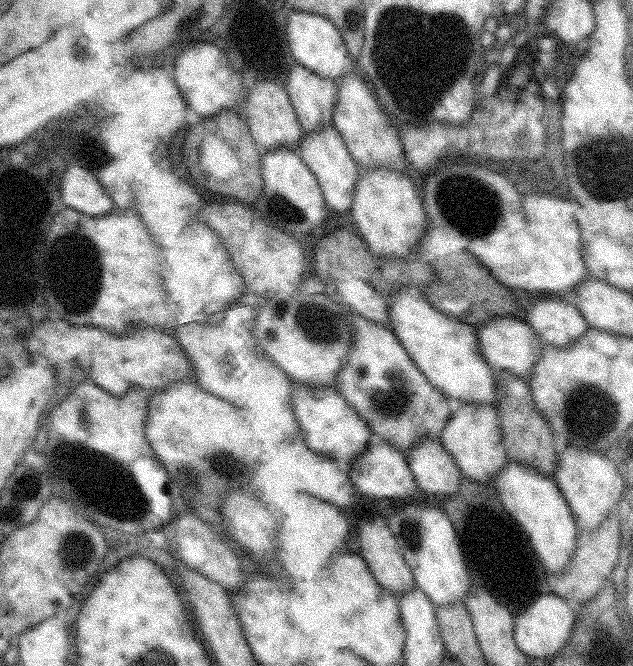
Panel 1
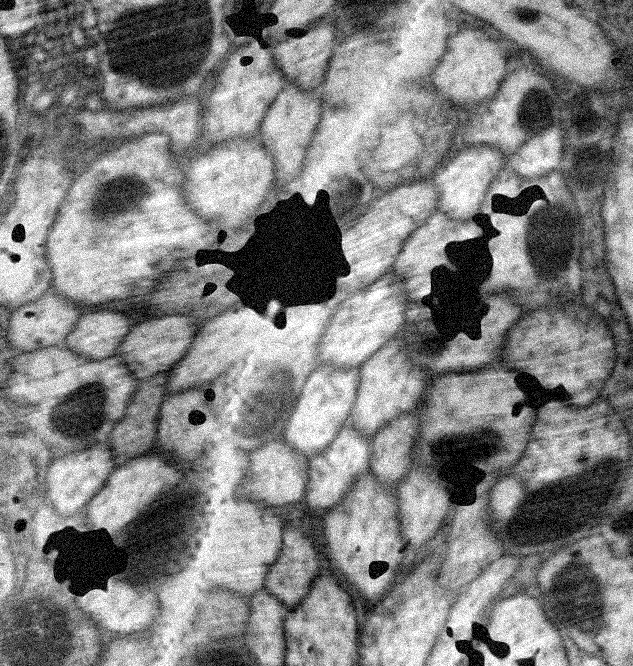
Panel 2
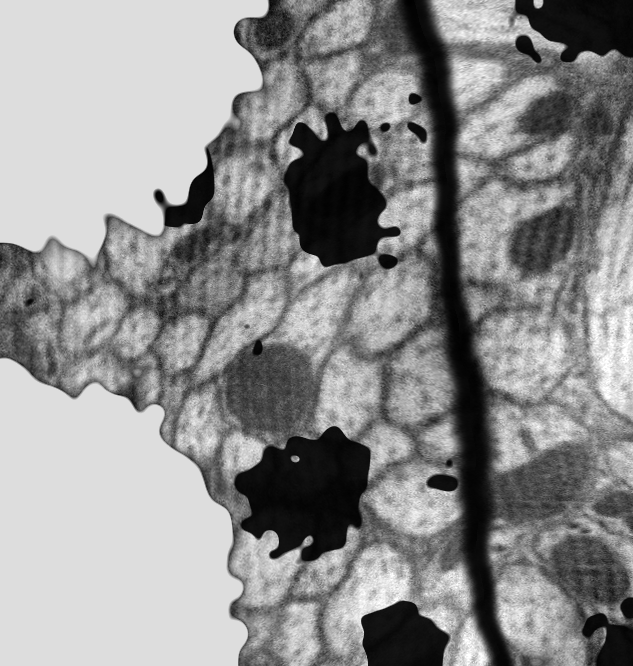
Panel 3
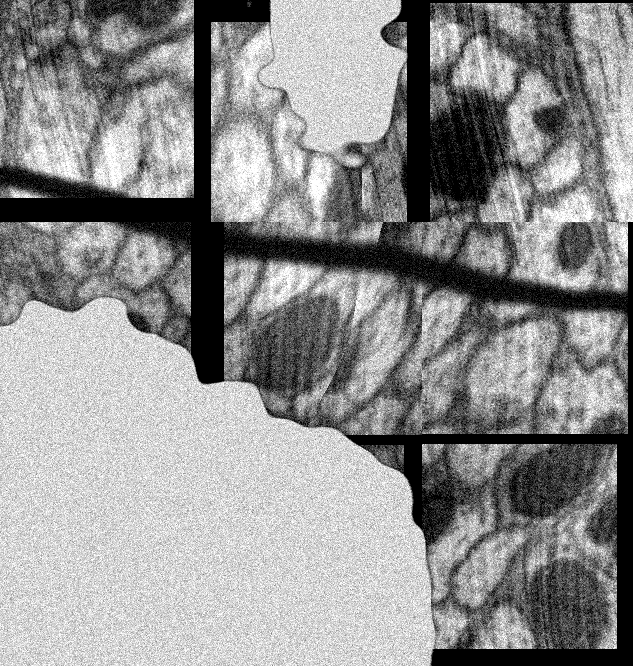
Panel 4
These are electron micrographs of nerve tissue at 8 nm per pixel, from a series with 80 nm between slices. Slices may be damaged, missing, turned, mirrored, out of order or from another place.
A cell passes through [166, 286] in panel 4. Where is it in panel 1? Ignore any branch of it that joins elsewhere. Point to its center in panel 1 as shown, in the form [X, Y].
[510, 347]

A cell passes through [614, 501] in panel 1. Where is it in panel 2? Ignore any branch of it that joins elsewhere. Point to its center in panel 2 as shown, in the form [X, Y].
[75, 478]

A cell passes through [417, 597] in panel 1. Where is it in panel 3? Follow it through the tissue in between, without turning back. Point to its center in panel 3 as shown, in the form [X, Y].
[295, 639]

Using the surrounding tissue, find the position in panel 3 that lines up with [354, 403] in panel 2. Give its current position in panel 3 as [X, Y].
[377, 407]

